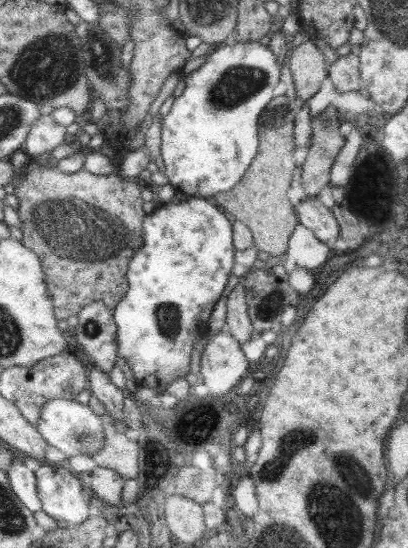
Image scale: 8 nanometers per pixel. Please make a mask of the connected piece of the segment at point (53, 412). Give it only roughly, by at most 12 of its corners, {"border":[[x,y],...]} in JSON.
{"border":[[75,400],[43,404],[36,428],[67,458],[102,455],[102,419]]}

